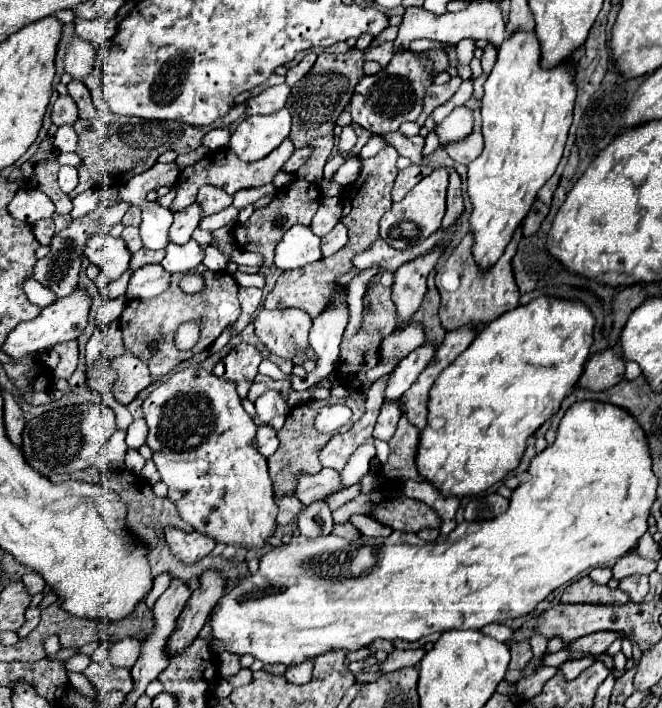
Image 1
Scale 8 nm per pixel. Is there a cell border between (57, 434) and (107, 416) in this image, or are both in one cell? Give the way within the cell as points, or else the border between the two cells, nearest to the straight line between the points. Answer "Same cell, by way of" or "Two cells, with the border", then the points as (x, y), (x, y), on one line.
Same cell, by way of (74, 420), (97, 420)

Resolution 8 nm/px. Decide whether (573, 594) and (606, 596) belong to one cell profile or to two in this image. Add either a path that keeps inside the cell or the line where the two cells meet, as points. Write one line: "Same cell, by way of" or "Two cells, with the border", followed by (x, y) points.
Same cell, by way of (589, 597)

